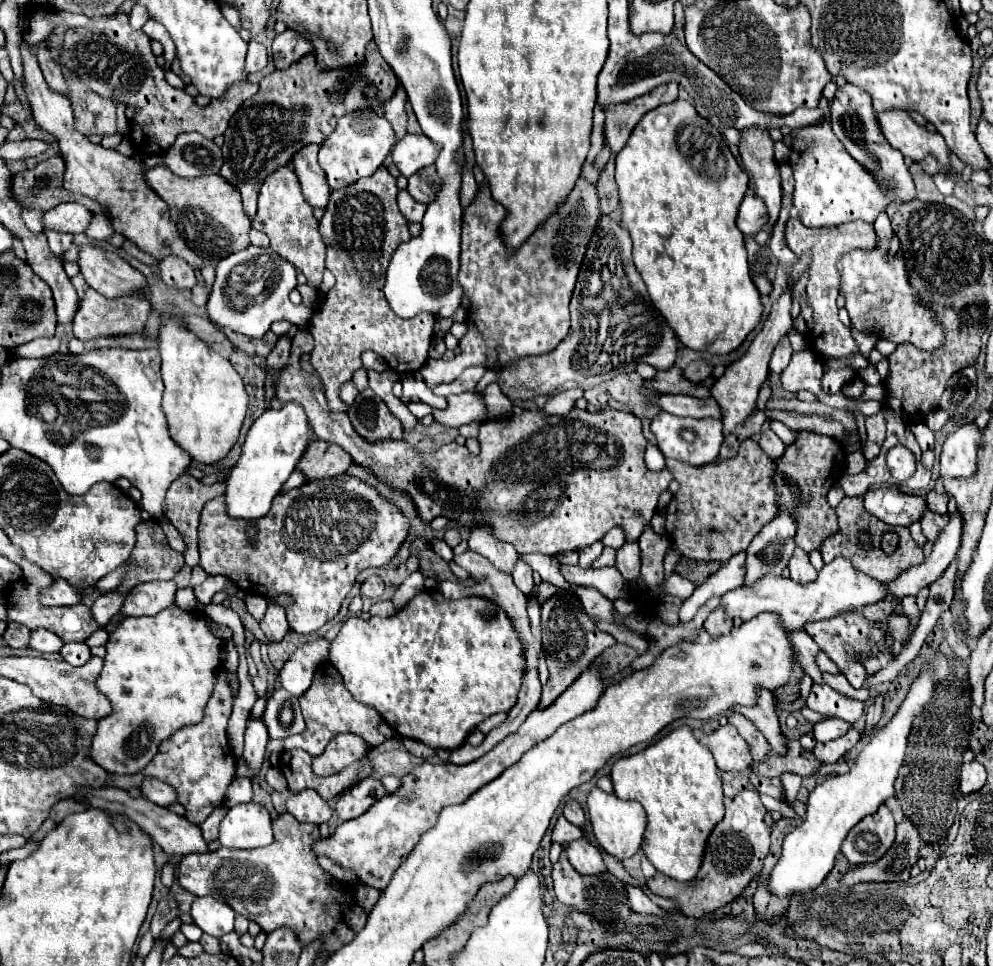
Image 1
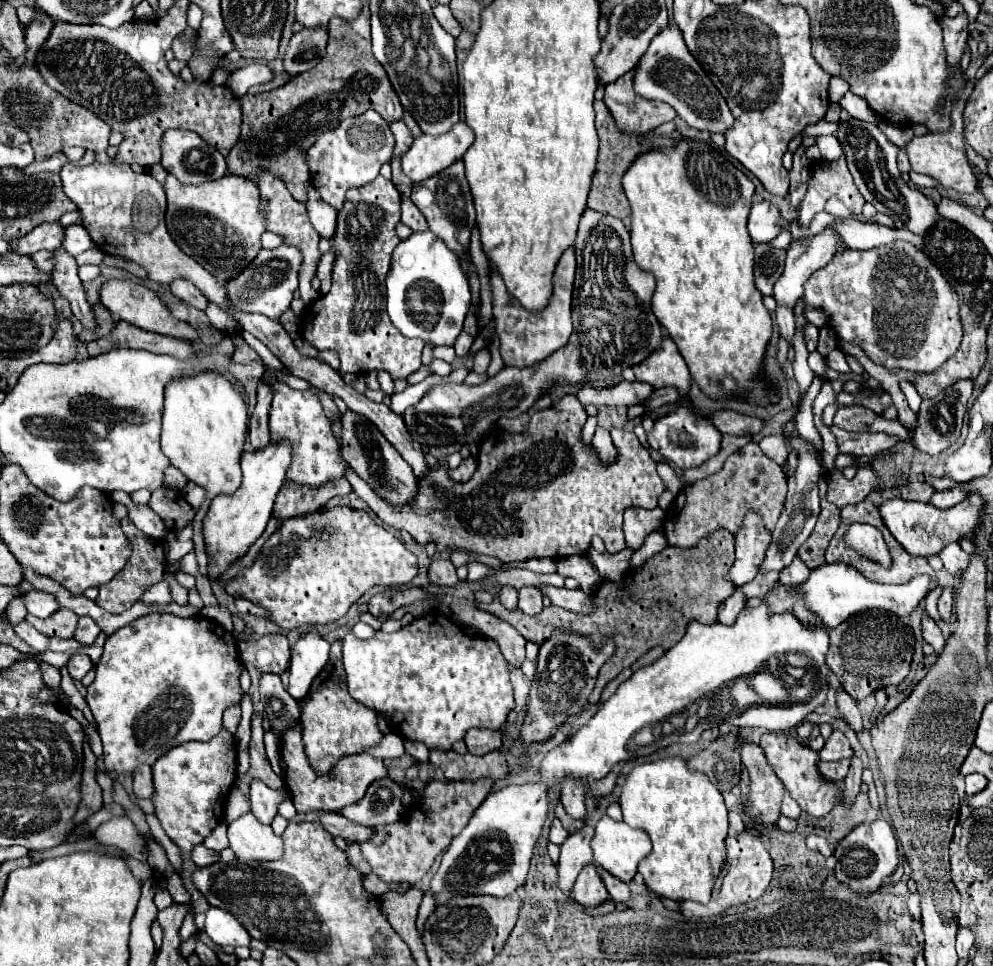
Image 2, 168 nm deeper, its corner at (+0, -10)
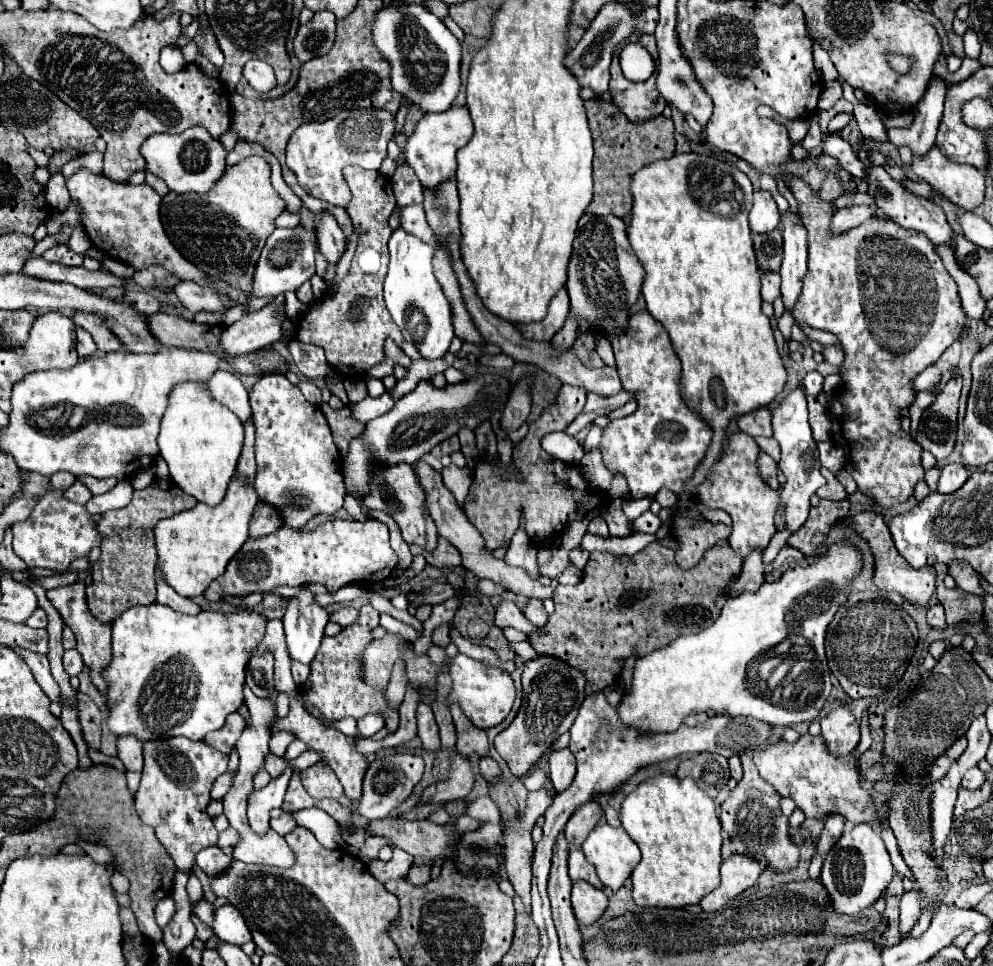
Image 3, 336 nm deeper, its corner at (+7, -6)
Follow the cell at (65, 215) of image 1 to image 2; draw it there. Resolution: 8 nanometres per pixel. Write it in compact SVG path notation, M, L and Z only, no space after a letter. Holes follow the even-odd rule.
M44 223L36 229L32 229L30 233L26 233L24 237L18 239L18 255L34 255L42 249L48 249L48 251L54 251L60 247L62 243L62 235L64 235L64 227L56 223Z

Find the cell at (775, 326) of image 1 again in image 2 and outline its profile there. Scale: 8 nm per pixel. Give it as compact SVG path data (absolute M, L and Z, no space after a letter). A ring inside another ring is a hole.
M826 227L820 235L814 235L810 239L794 239L790 243L790 249L788 249L788 255L786 255L786 269L784 269L782 277L778 279L778 283L774 285L774 299L778 303L794 307L796 299L802 297L802 291L804 291L802 285L810 279L810 275L814 271L824 267L834 257L838 245L840 245L840 235L838 235L838 231L834 227Z

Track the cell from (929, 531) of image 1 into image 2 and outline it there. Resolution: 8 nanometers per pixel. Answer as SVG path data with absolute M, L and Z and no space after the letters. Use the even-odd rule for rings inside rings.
M950 543L948 547L944 547L944 551L940 553L940 559L944 561L946 571L954 577L958 577L970 565L968 553L958 543Z

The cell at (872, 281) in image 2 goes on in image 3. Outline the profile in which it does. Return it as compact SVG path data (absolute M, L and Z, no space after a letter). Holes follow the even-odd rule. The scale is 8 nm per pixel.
M791 179L787 185L799 201L799 217L809 231L809 269L803 279L801 297L793 309L793 317L797 323L833 333L845 351L845 363L841 367L843 383L835 391L833 405L829 407L833 441L843 447L847 457L845 469L855 477L857 487L863 493L875 497L881 507L903 503L913 495L915 483L923 479L925 471L921 467L919 443L899 427L899 411L909 407L915 399L915 391L909 381L933 365L959 337L967 315L961 309L957 285L925 235L901 229L889 219L869 219L843 235L831 237L827 227L833 215L833 203L821 201L817 193L799 179ZM877 311L881 311L881 343L875 343L873 331L869 331L869 323L877 319Z

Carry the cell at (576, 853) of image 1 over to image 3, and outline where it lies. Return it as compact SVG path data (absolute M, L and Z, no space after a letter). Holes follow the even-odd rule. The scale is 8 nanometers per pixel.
M577 881L571 889L571 903L575 917L581 923L593 923L603 915L607 907L607 895L601 889L595 889L591 883Z

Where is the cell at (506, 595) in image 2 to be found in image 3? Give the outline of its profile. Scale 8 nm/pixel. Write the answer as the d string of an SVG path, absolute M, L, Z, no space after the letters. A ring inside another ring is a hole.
M503 599L497 607L495 607L495 625L497 627L515 627L523 633L529 633L533 631L533 623L529 623L525 619L525 615L521 613L521 609L513 603L513 601L507 601Z

